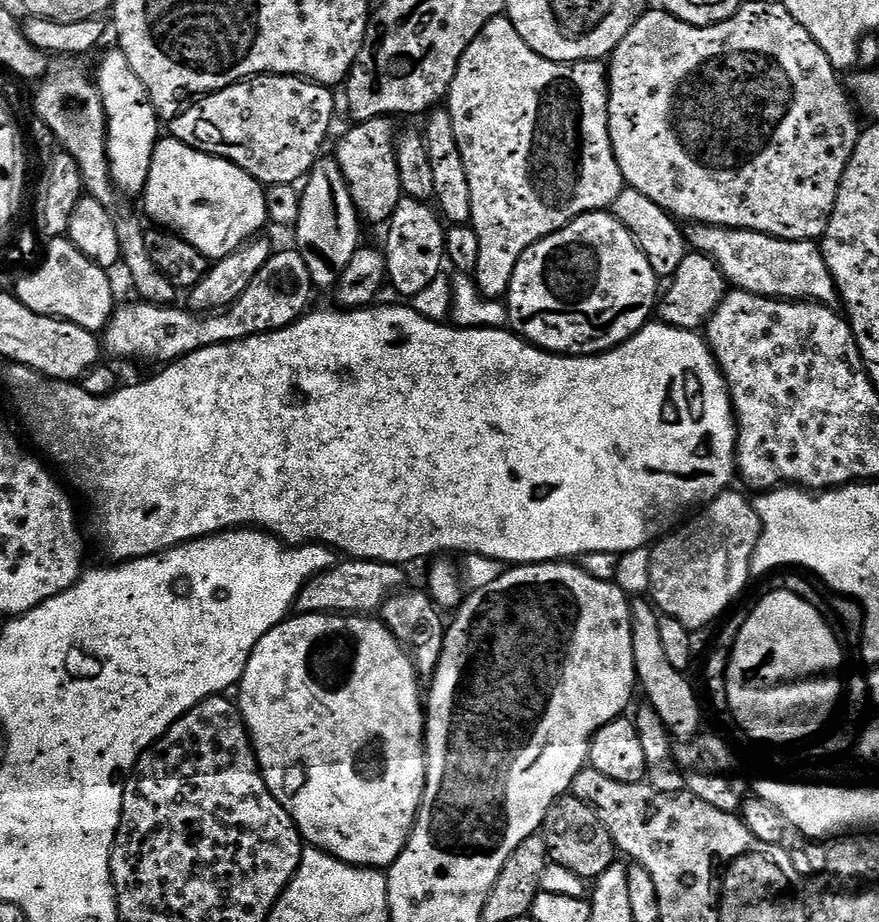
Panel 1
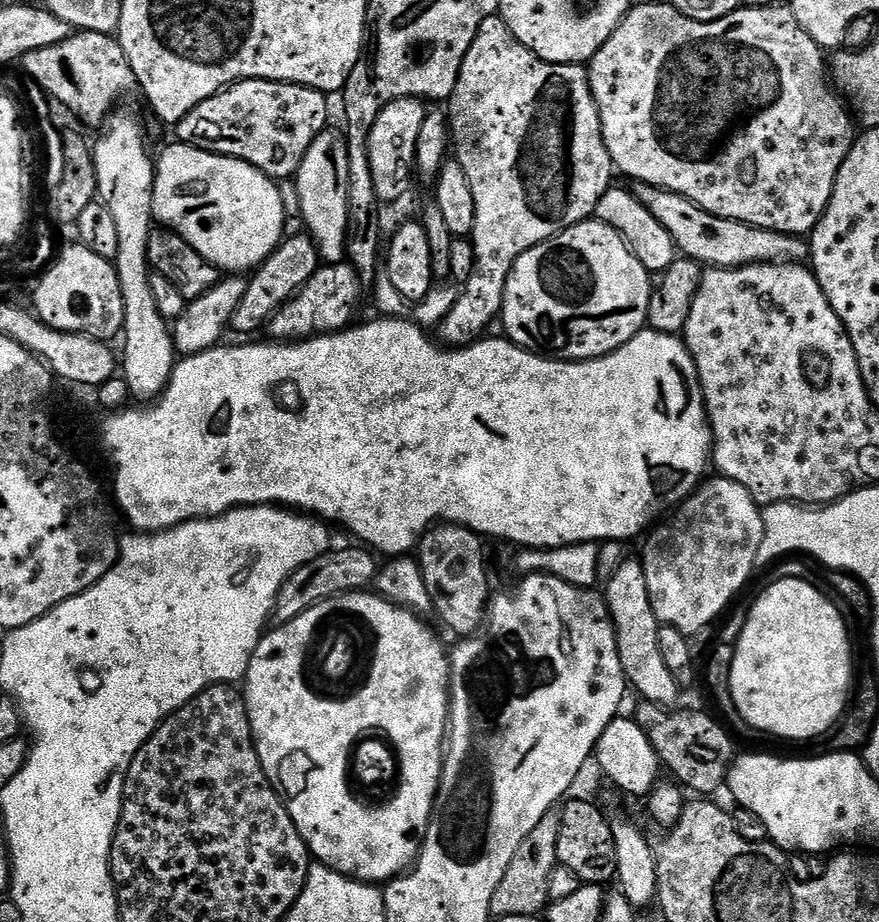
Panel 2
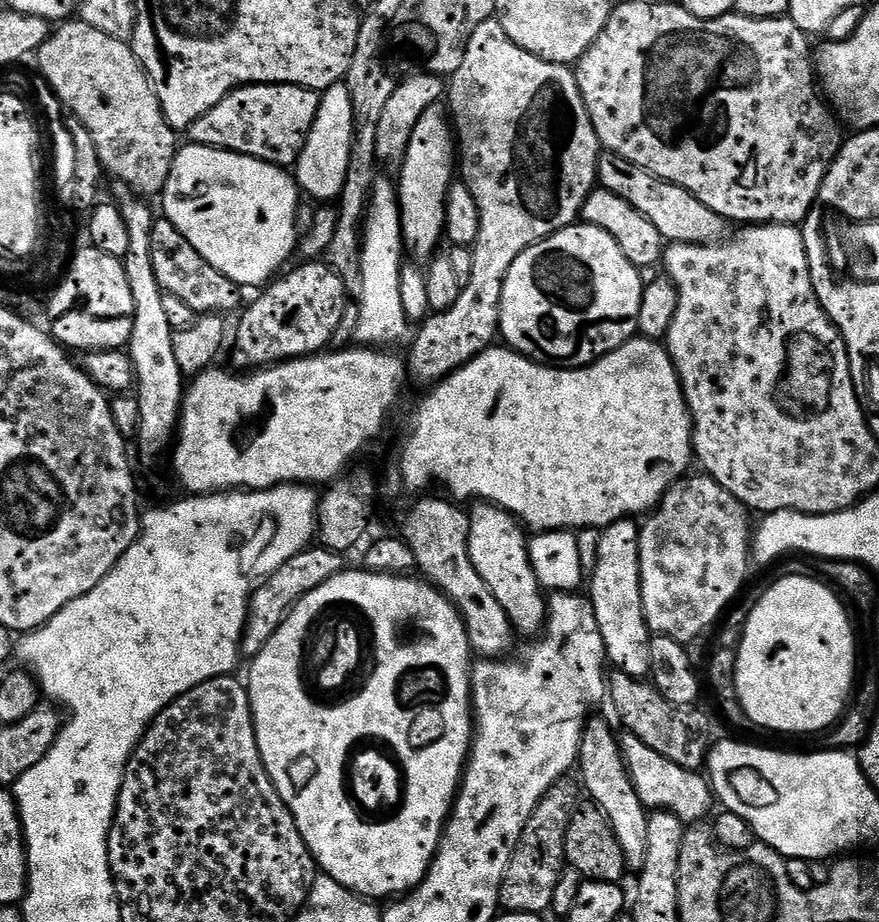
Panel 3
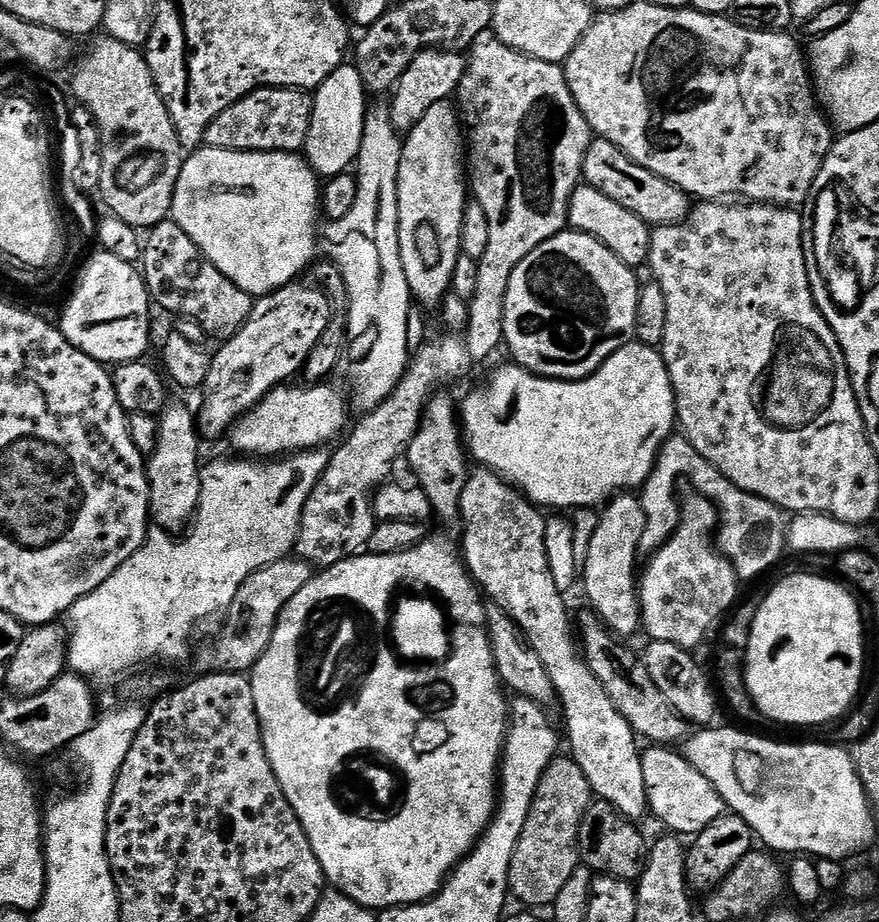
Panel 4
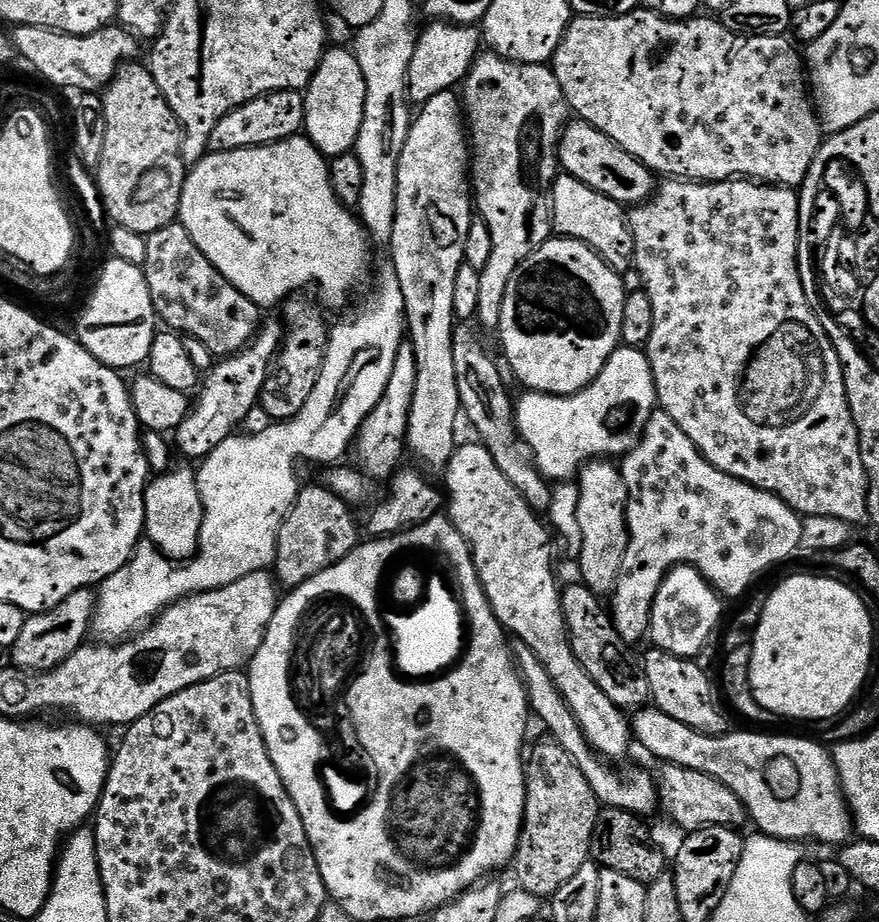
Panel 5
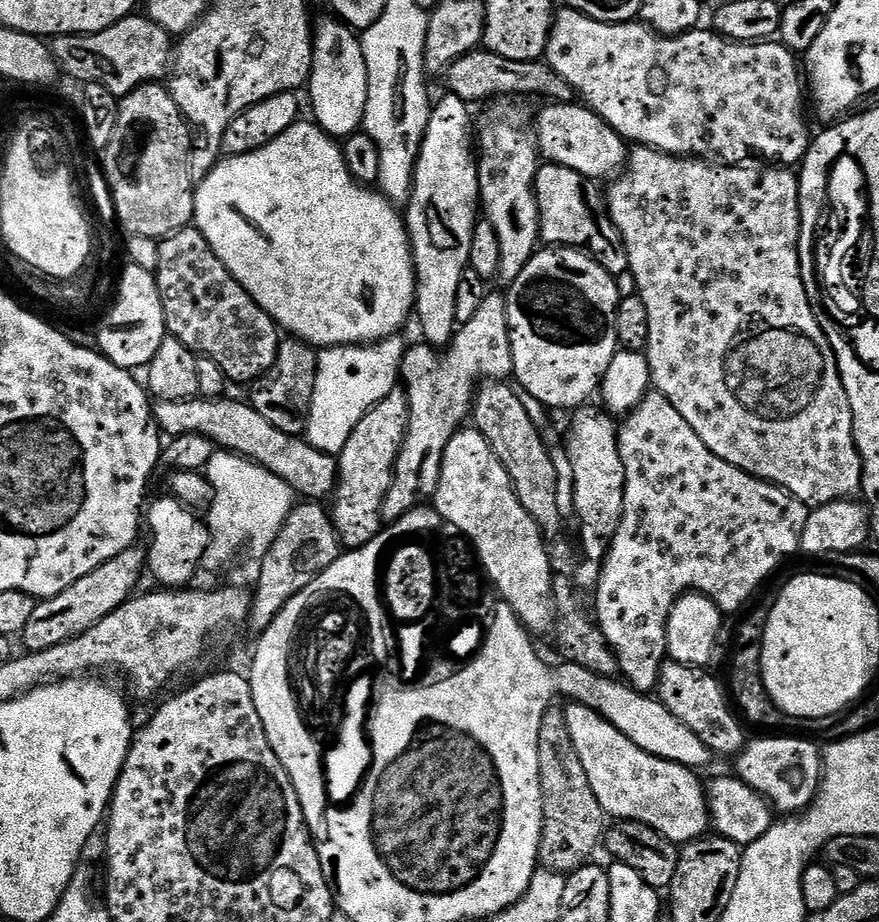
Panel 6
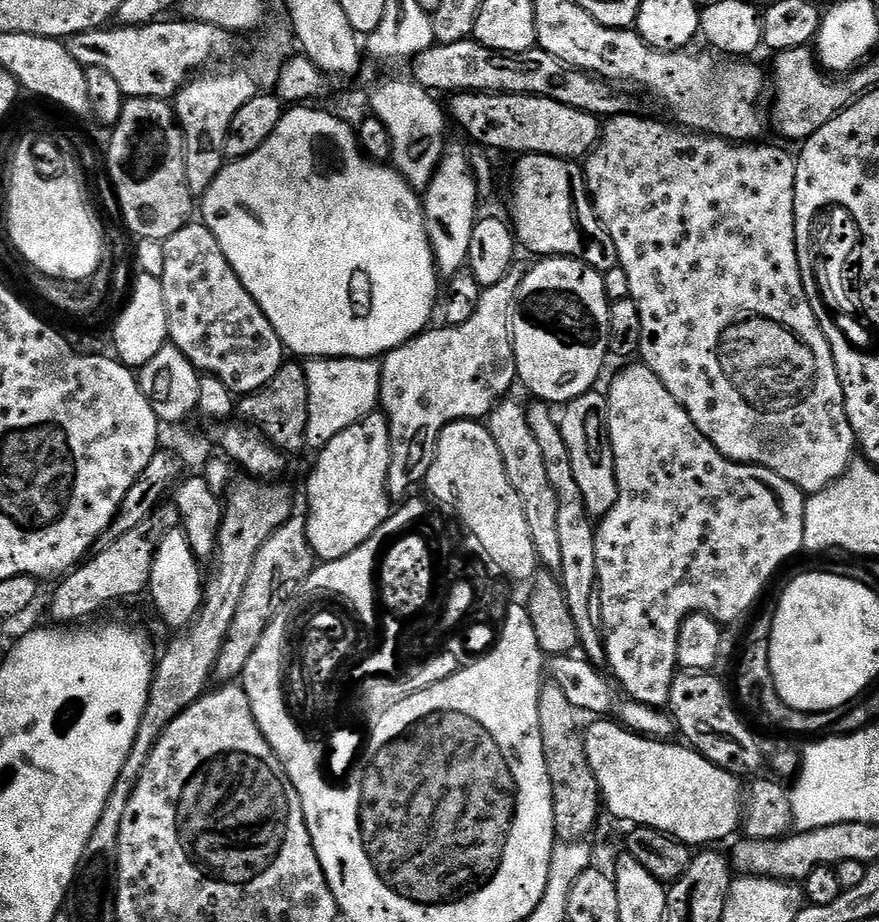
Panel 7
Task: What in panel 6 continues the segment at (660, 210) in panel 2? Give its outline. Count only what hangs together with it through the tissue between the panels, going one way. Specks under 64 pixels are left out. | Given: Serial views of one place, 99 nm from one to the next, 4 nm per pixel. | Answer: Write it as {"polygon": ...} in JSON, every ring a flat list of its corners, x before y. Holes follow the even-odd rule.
{"polygon":[[552,102,534,116,538,152,545,161,566,166,589,181,615,177,625,167,630,150,626,141,598,114,580,102]]}

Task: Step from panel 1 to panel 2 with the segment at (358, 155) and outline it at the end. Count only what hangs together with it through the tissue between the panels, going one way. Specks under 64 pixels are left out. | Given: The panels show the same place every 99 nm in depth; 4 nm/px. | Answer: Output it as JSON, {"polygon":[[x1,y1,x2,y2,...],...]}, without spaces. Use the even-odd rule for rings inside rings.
{"polygon":[[415,96,392,100,378,114,368,135,370,170,374,174,374,190,377,201,400,200,412,188,412,176,416,172,416,147,418,134,426,115,425,101]]}

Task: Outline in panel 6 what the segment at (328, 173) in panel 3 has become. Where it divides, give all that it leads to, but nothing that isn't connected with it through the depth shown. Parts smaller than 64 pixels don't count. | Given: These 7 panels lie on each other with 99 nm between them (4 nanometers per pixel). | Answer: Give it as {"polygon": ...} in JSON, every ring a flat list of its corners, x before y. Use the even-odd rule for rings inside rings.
{"polygon":[[331,19,315,25,312,34,312,73,308,76,306,93,312,99,311,119,328,136,343,138,351,136,364,123,368,75,360,36,343,20]]}

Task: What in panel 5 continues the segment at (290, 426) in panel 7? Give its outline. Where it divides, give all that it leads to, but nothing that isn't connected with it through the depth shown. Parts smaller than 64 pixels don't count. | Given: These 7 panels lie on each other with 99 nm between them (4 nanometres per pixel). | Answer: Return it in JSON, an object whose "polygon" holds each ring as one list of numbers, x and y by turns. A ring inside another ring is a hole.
{"polygon":[[296,292,282,302,287,322,295,325,285,335,274,369,267,382,264,383,258,401,259,409,262,412,264,410,265,414,270,416,270,420,274,422,292,420,301,412,307,398,310,398,310,394,313,393,322,366,325,364,325,350,328,348,330,333,329,325,326,326,327,311,319,303,305,308,305,298,304,292]]}

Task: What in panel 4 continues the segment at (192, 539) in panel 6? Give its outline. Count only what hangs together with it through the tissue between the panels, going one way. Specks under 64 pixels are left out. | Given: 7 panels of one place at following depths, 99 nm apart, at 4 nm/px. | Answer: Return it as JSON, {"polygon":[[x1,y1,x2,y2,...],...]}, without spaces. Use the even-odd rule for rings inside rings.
{"polygon":[[169,403,160,413,158,423,160,425,158,442,155,450,146,460,148,511,151,523,155,527,173,534,180,534,193,523,200,505,200,473,202,471,200,444,202,445,202,440,198,435,193,409,191,412,184,404]]}

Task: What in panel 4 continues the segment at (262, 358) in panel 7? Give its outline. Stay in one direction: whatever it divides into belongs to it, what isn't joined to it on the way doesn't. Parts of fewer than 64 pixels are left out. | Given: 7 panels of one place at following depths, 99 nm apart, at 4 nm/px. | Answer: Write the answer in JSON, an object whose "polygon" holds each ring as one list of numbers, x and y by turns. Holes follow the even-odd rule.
{"polygon":[[171,218,155,224,147,233,142,244,142,275,148,295,157,309,165,308,173,312,173,317,198,322,213,341,230,339,242,330,246,318,250,318,254,303,252,295,230,282,230,278,226,278,226,274,202,254,194,238,190,238,190,234]]}

